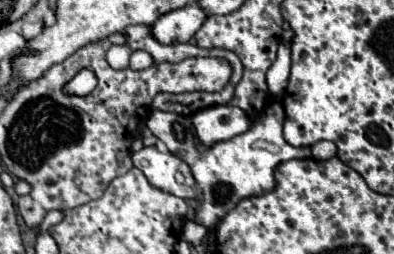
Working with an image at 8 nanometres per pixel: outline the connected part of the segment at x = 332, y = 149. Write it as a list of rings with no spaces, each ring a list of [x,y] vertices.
[[[320,140],[312,146],[312,156],[316,160],[330,160],[330,158],[336,156],[336,152],[338,152],[338,148],[330,140]]]

